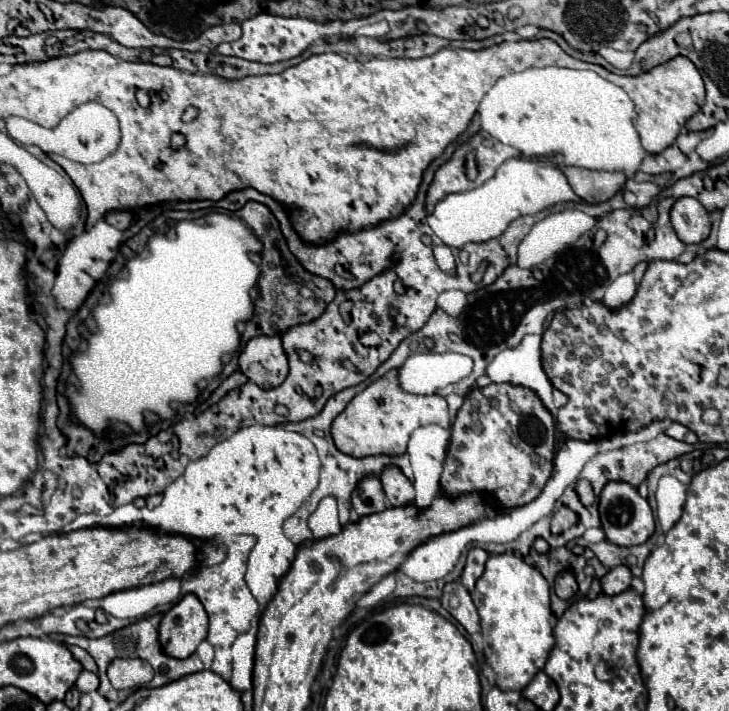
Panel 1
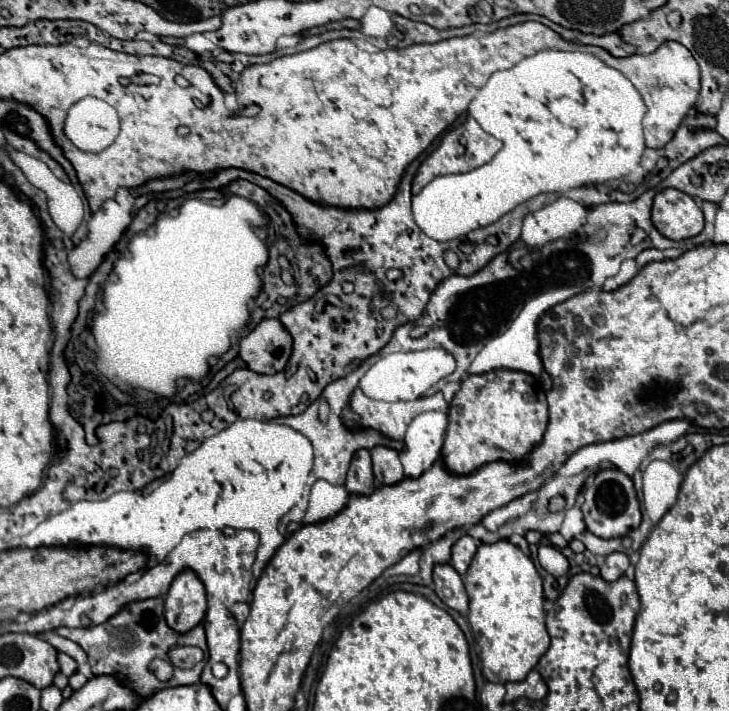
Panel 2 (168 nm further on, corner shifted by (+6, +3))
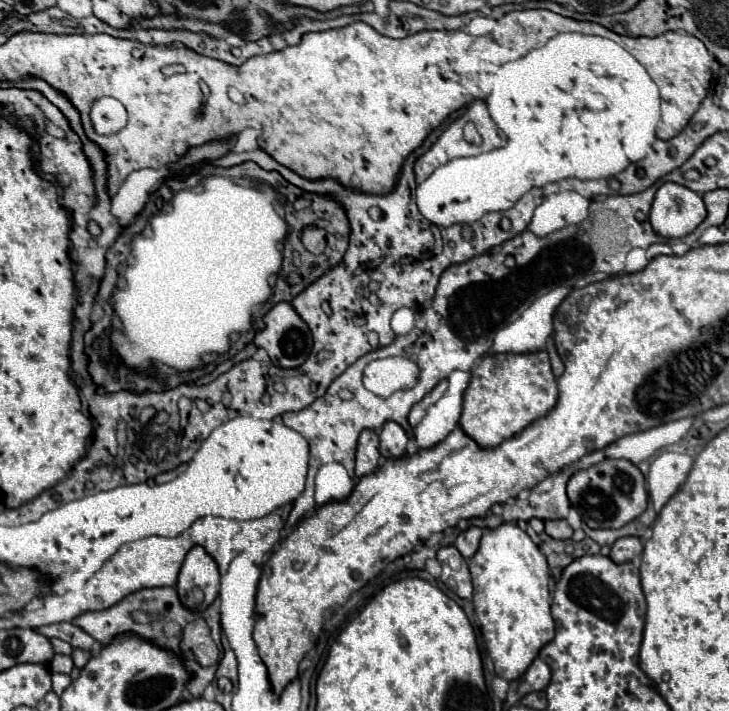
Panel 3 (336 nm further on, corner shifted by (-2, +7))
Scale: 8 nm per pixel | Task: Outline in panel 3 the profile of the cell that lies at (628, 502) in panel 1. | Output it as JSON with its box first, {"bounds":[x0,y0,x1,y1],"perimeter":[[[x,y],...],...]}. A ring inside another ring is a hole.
{"bounds":[567,459,647,529],"perimeter":[[[625,459],[601,461],[589,469],[577,471],[567,483],[567,495],[571,505],[581,513],[583,523],[591,529],[621,529],[647,509],[645,479],[637,465]]]}

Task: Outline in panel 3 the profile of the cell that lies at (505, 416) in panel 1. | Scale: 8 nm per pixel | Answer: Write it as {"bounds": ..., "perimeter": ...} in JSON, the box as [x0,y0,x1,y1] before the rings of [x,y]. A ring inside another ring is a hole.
{"bounds":[459,351,557,449],"perimeter":[[[547,351],[527,355],[485,355],[471,371],[469,387],[463,395],[459,425],[481,449],[493,449],[501,441],[515,437],[533,421],[545,417],[557,403],[557,383],[551,373]]]}

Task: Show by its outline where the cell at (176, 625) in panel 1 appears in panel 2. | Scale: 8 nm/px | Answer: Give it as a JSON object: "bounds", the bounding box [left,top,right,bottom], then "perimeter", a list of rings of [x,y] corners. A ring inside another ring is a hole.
{"bounds":[165,569,207,633],"perimeter":[[[183,569],[165,595],[167,625],[179,633],[187,633],[203,621],[205,611],[207,597],[201,579],[191,569]]]}

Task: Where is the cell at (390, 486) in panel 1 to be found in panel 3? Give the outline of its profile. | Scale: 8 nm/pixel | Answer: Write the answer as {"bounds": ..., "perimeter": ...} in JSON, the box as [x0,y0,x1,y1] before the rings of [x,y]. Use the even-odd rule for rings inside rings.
{"bounds":[379,421,407,459],"perimeter":[[[393,421],[385,423],[379,431],[379,441],[381,441],[381,455],[385,459],[399,459],[405,455],[407,435],[397,423]]]}

